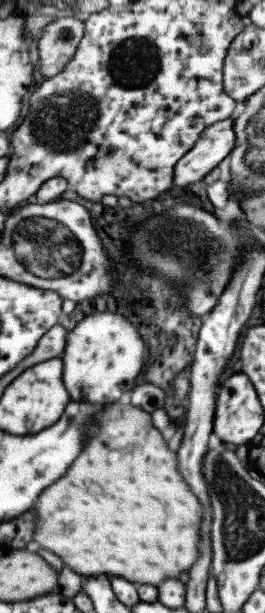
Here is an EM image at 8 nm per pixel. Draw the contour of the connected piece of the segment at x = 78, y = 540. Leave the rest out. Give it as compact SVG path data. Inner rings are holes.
M114 403L108 411L100 411L100 433L92 437L88 451L76 459L76 467L40 495L36 511L40 521L34 541L60 555L81 577L118 575L135 583L140 581L138 584L159 586L164 577L182 575L198 557L203 507L184 483L178 471L178 455L154 427L152 415L134 405Z

